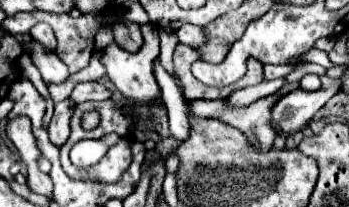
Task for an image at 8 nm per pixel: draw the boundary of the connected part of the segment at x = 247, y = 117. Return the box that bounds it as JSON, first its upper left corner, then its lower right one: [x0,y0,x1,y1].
[191,83,299,153]

